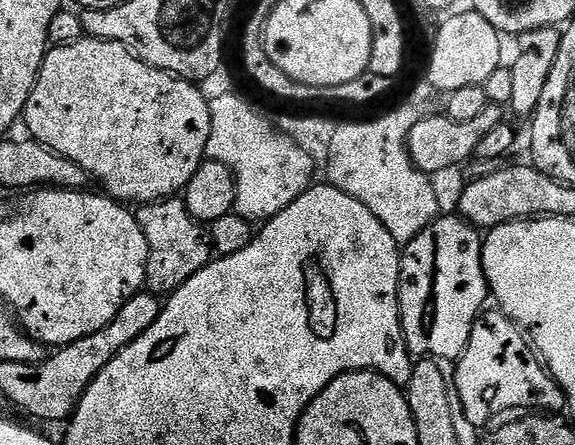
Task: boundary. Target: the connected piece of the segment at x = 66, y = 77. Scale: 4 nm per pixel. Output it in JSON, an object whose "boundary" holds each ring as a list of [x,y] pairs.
{"boundary":[[[87,36],[78,42],[71,42],[68,46],[52,46],[40,69],[38,80],[30,92],[30,100],[26,104],[22,115],[23,125],[28,125],[28,130],[35,141],[42,143],[46,148],[66,156],[66,160],[74,160],[78,168],[88,173],[89,179],[101,182],[103,193],[107,197],[116,199],[121,204],[143,204],[145,202],[161,202],[164,198],[179,195],[190,184],[194,172],[198,172],[201,162],[205,161],[210,140],[210,108],[209,99],[199,90],[199,85],[193,84],[187,78],[177,78],[166,70],[159,70],[156,66],[146,64],[136,57],[132,51],[117,42],[103,42],[101,38]]]}

